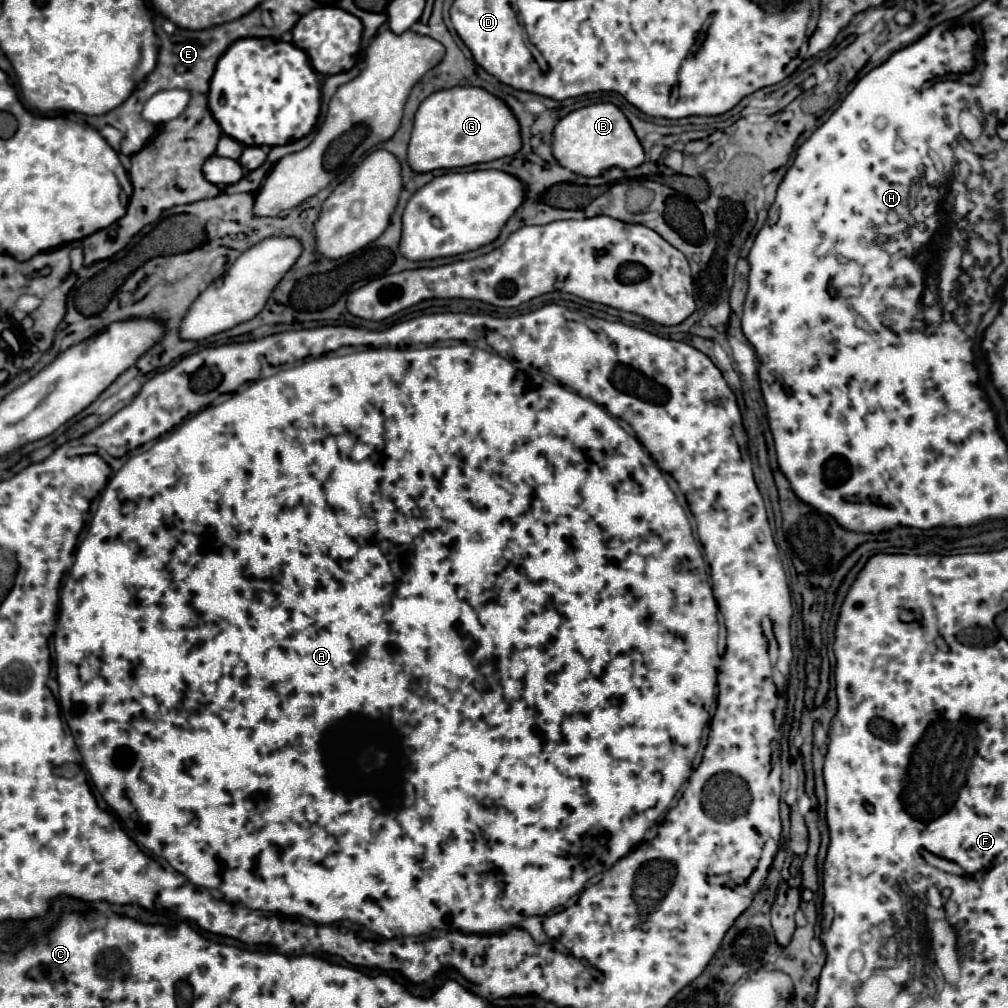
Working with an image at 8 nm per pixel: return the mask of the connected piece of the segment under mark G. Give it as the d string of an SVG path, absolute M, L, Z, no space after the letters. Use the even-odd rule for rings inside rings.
M454 87L432 93L418 107L408 143L408 165L414 173L456 169L494 161L516 149L520 149L520 127L512 111L480 87Z

